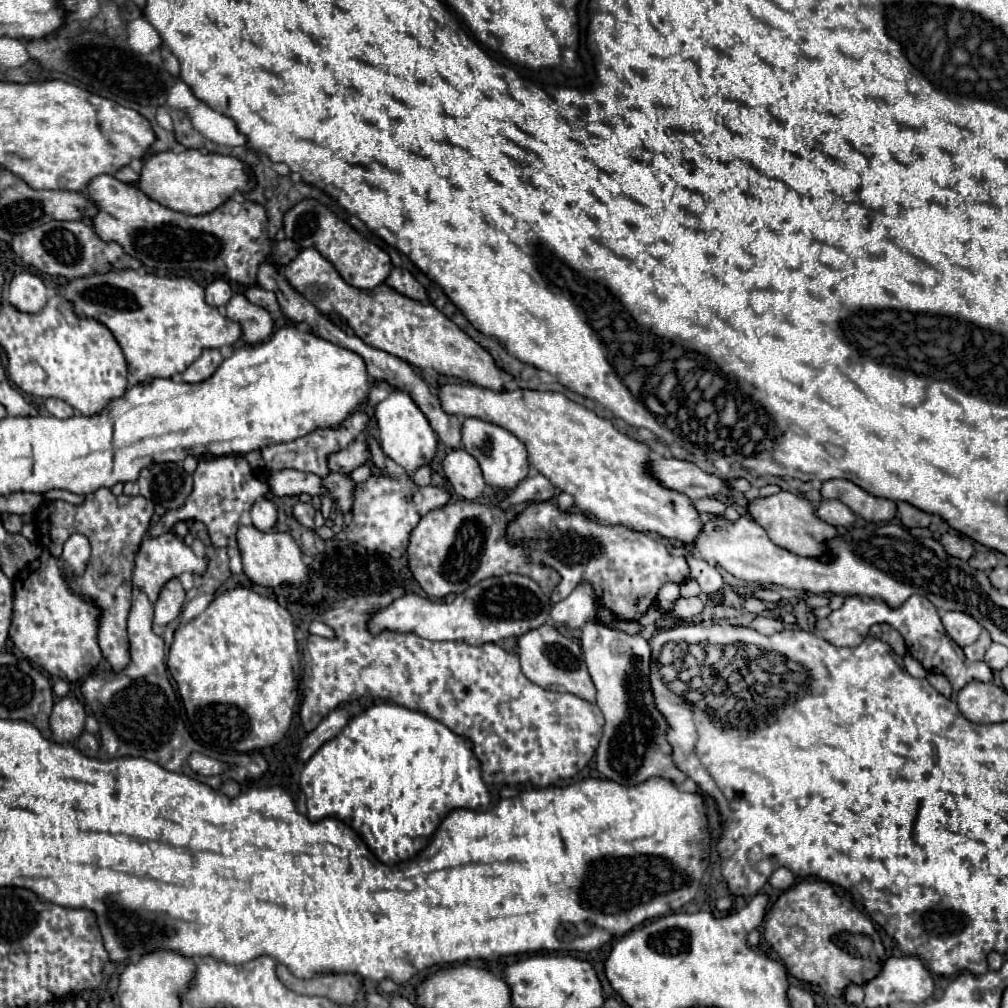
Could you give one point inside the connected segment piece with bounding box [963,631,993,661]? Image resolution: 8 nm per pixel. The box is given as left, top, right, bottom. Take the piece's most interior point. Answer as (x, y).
(975, 652)

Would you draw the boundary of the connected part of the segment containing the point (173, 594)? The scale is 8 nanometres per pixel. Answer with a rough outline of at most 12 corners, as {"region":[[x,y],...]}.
{"region":[[175,577],[159,593],[153,623],[171,623],[181,613],[185,589]]}

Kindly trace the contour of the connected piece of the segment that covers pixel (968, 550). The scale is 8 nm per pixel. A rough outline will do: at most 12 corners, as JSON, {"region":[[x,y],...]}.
{"region":[[941,535],[945,551],[959,559],[969,559],[973,545],[967,537]]}

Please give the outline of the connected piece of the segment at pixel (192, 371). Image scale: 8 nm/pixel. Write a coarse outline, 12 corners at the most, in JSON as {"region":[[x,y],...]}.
{"region":[[205,349],[183,371],[185,383],[199,383],[221,365],[219,349]]}

